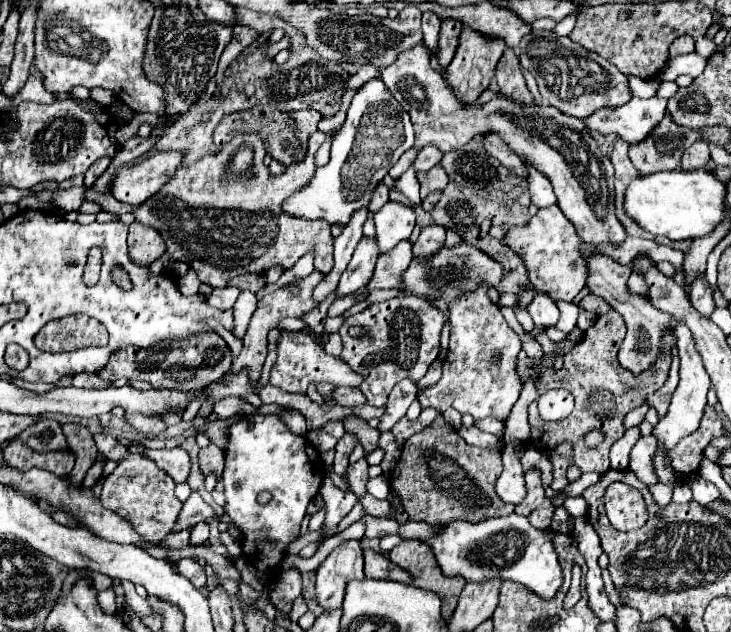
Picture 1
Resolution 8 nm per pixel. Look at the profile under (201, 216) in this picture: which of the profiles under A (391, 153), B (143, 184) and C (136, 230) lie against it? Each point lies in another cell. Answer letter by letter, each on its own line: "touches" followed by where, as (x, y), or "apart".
A: touches (303, 217)
B: touches (163, 185)
C: touches (156, 230)

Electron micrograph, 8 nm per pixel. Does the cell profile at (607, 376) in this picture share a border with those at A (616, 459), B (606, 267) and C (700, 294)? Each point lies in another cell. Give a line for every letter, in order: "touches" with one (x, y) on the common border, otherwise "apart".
A: touches (611, 446)
B: touches (625, 331)
C: apart

